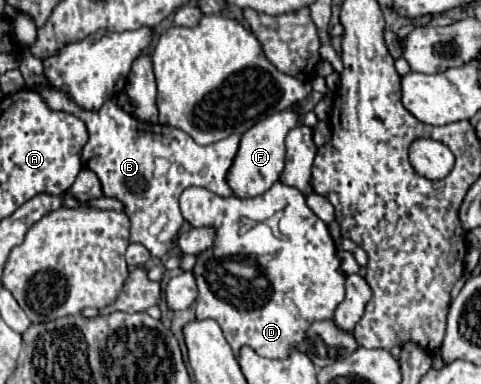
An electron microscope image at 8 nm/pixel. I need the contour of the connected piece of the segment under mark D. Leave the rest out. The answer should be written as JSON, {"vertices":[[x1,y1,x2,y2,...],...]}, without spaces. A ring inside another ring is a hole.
{"vertices":[[275,182,265,194,255,198,223,198,205,188,187,188,179,200,183,218,191,224,191,228,213,228,215,240,211,248,197,256,197,264,193,268,193,276,197,280,197,318,213,318,219,322,227,342,233,352,239,354,241,346,251,346,265,358,285,358,291,348,299,346,303,340,303,332,315,320,333,318,335,308,345,298,345,274,341,272,341,264,337,258,337,248,333,238,329,236,327,224,321,222,305,204,305,196,291,186],[277,210,289,214,289,226,281,228,285,240,285,248,279,250,271,260,255,260,241,256,241,230,251,224,263,222,271,218]]}

